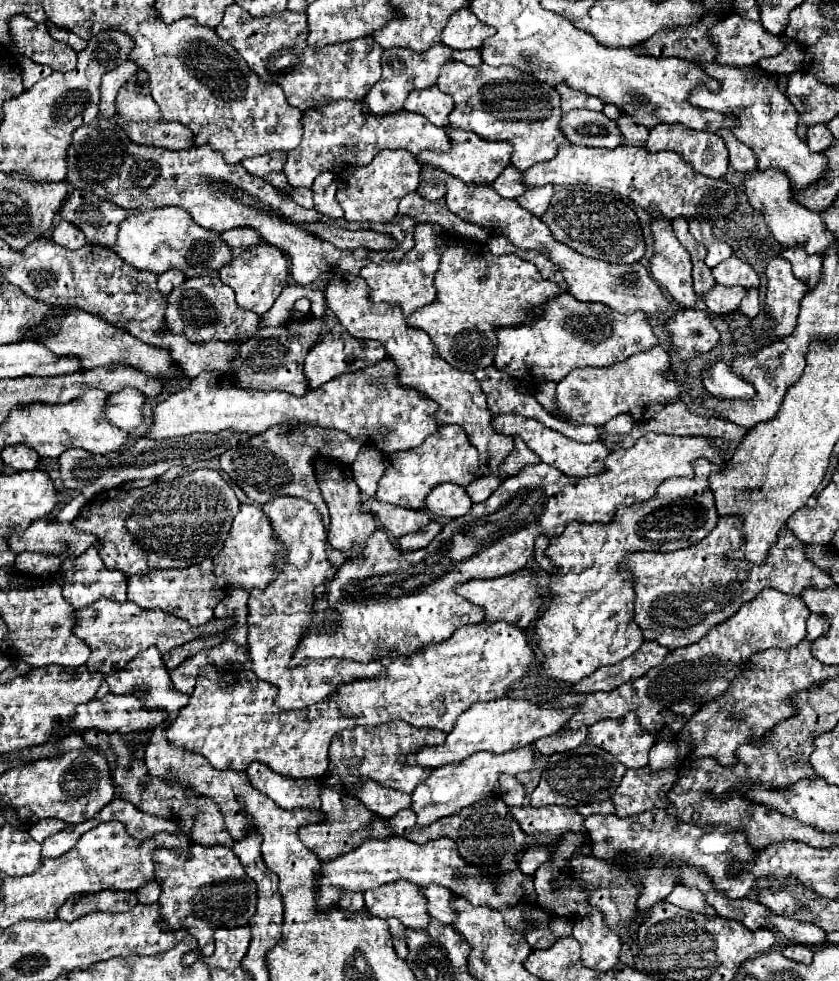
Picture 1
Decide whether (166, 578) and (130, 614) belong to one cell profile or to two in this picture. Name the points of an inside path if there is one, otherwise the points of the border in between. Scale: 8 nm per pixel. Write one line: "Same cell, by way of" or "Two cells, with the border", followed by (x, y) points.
Two cells, with the border (127, 600), (132, 601), (143, 609), (160, 609), (162, 612), (170, 614), (170, 616), (188, 621), (195, 627), (209, 623), (209, 621), (215, 618)

